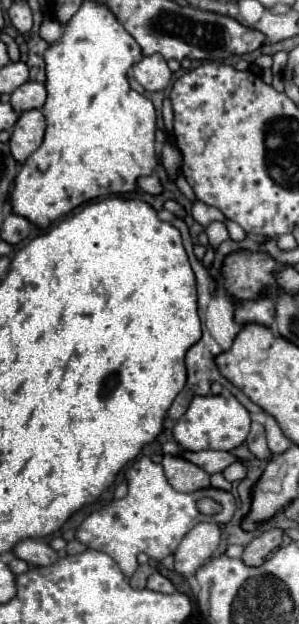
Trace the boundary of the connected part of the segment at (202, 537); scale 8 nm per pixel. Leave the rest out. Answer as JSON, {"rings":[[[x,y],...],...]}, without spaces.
{"rings":[[[201,522],[197,524],[179,544],[175,552],[175,570],[185,578],[193,576],[199,566],[215,552],[221,540],[221,530],[217,524]]]}

